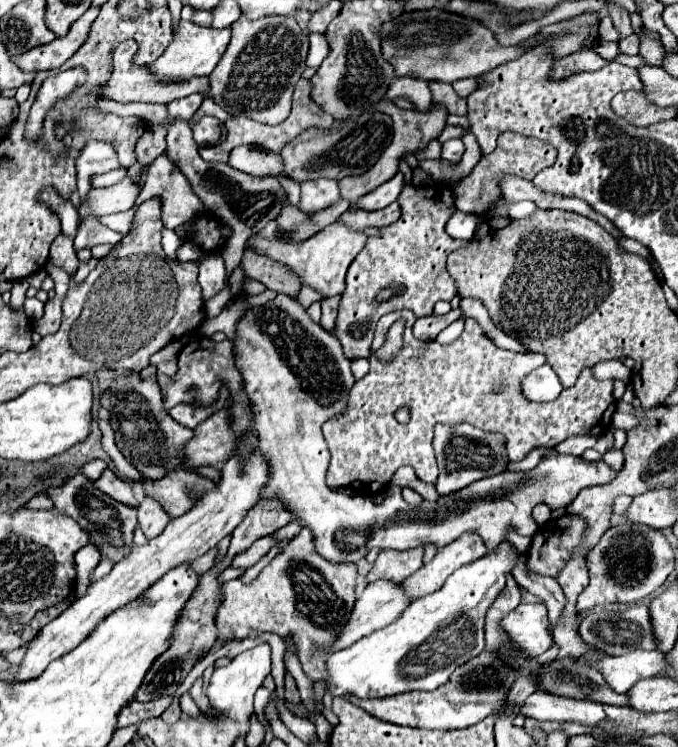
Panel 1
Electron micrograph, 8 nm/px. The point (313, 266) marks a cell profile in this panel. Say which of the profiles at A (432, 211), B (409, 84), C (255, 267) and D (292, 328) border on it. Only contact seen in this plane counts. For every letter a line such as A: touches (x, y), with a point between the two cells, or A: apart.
A: touches (351, 263)
B: apart
C: touches (285, 263)
D: apart

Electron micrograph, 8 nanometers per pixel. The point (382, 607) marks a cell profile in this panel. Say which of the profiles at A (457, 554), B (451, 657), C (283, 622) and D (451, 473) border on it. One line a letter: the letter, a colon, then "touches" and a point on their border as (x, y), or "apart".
A: touches (406, 592)
B: touches (373, 631)
C: touches (345, 625)
D: apart

